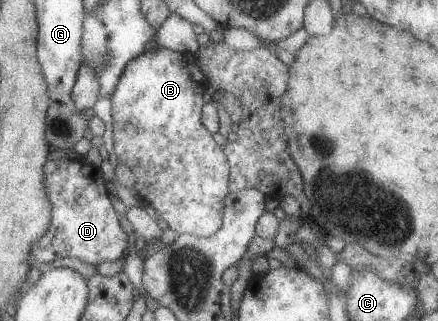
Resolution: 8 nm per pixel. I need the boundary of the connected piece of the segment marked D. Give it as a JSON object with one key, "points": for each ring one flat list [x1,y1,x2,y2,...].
{"points":[[69,157,49,159,43,164,43,187,51,203,51,215,47,231,30,247,37,262,49,264,59,257,74,257,97,265,124,257,125,249,129,249,127,233,119,225,99,167]]}

